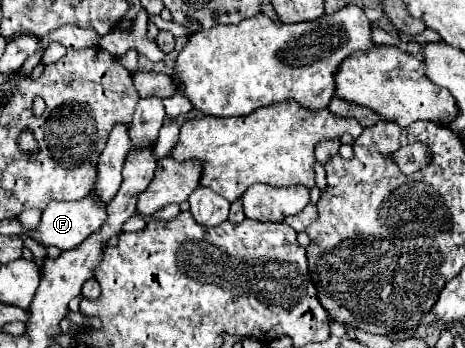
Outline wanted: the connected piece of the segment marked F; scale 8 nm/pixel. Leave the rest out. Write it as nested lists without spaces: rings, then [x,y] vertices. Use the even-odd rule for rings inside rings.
[[[88,194],[86,198],[76,200],[76,202],[50,202],[42,212],[42,226],[38,226],[34,232],[30,232],[30,236],[36,242],[40,242],[42,246],[56,246],[62,252],[72,250],[82,240],[86,240],[92,232],[98,232],[102,228],[102,224],[108,220],[106,208],[108,208],[108,204],[94,194],[92,196]]]

